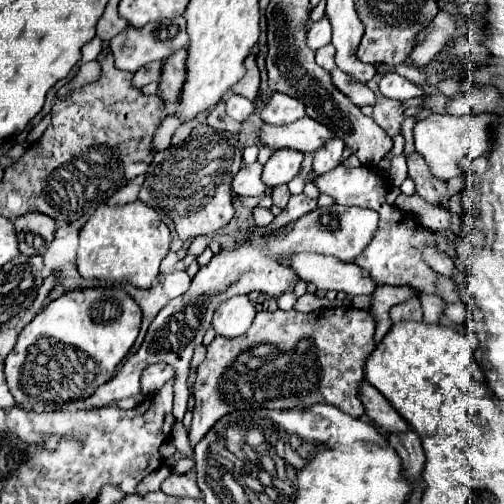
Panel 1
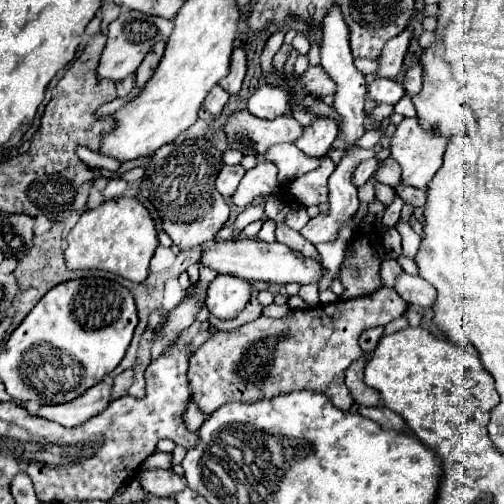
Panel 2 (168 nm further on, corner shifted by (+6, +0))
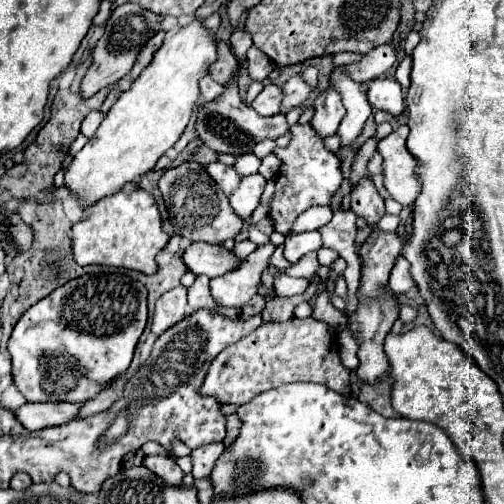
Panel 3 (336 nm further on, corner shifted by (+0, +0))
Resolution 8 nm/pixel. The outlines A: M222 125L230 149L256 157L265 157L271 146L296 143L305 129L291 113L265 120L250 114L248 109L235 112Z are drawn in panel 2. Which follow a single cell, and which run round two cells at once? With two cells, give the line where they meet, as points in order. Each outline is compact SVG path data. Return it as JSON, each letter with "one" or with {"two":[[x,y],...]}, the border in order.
{"A":"one"}

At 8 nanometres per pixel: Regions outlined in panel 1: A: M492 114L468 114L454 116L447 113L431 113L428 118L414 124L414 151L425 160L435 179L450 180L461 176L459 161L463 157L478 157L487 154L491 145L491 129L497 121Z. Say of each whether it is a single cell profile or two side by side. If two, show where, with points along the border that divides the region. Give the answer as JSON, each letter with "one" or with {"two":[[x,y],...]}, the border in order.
{"A":"one"}

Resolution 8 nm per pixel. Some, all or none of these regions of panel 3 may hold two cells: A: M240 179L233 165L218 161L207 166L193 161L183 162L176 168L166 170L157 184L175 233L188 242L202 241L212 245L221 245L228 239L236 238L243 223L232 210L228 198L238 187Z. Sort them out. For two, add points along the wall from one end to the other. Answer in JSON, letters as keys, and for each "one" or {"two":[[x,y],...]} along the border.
{"A":{"two":[[205,166],[204,169],[207,174],[228,195]]}}

